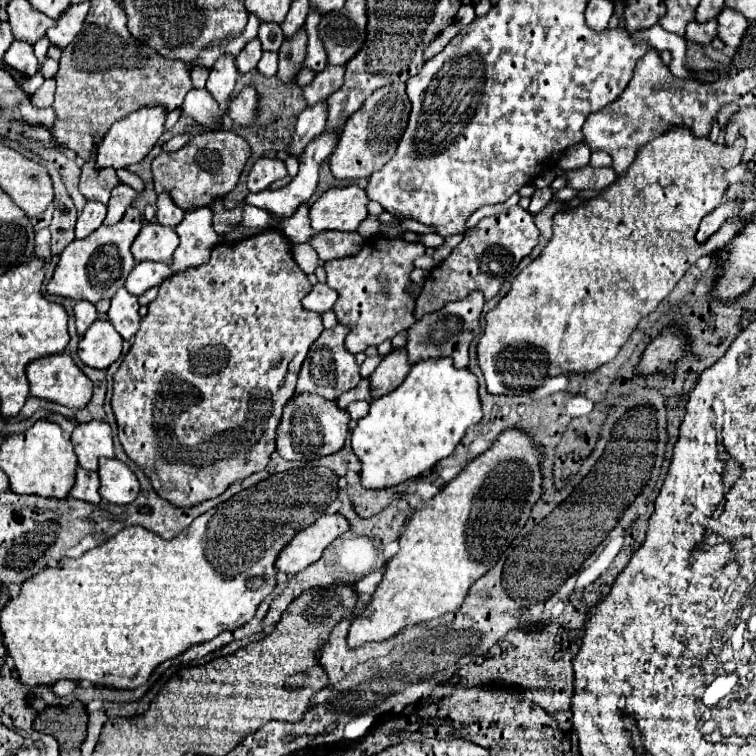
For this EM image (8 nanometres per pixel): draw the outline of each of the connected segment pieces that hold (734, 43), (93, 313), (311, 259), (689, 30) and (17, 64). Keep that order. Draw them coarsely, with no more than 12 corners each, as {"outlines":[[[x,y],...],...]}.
{"outlines":[[[724,8],[718,20],[718,38],[738,48],[748,20]],[[88,300],[74,302],[76,328],[82,336],[98,318],[98,310]],[[294,244],[294,260],[306,274],[320,266],[310,244]],[[692,20],[686,26],[686,40],[710,44],[716,38],[716,20],[704,24]],[[14,40],[4,62],[26,76],[34,76],[38,60],[32,44]]]}

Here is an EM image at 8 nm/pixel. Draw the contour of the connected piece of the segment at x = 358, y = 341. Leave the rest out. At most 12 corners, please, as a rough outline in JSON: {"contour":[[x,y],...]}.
{"contour":[[372,236],[324,264],[352,354],[410,328],[406,292],[426,254]]}

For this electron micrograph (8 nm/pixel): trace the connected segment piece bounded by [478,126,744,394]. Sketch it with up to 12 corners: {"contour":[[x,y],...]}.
{"contour":[[670,126],[484,316],[490,394],[610,362],[702,256],[732,146]]}

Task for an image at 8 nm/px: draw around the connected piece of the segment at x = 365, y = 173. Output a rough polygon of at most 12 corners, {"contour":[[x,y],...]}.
{"contour":[[404,84],[376,90],[330,154],[336,178],[368,178],[398,146]]}

